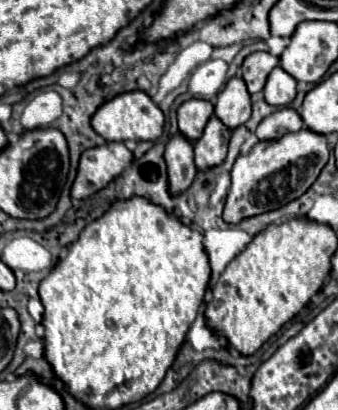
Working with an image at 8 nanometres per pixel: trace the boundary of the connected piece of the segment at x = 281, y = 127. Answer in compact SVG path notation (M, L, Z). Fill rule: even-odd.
M283 107L283 109L275 111L273 115L269 115L269 117L265 117L261 121L261 125L257 127L257 137L261 141L277 139L277 137L281 137L285 133L299 131L301 127L303 127L301 115L293 107Z

